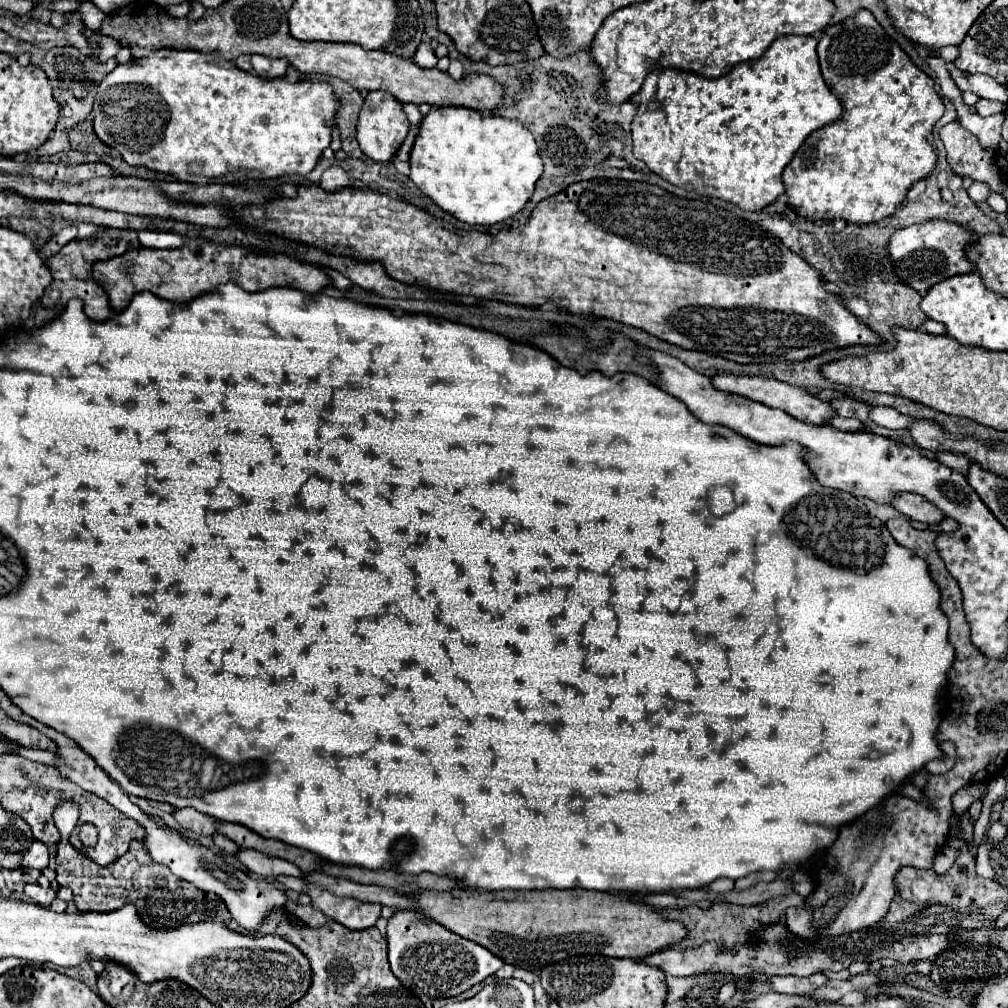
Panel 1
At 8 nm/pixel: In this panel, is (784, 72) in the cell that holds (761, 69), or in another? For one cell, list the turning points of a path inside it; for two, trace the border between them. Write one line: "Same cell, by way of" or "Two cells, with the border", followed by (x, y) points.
Same cell, by way of (761, 63)

